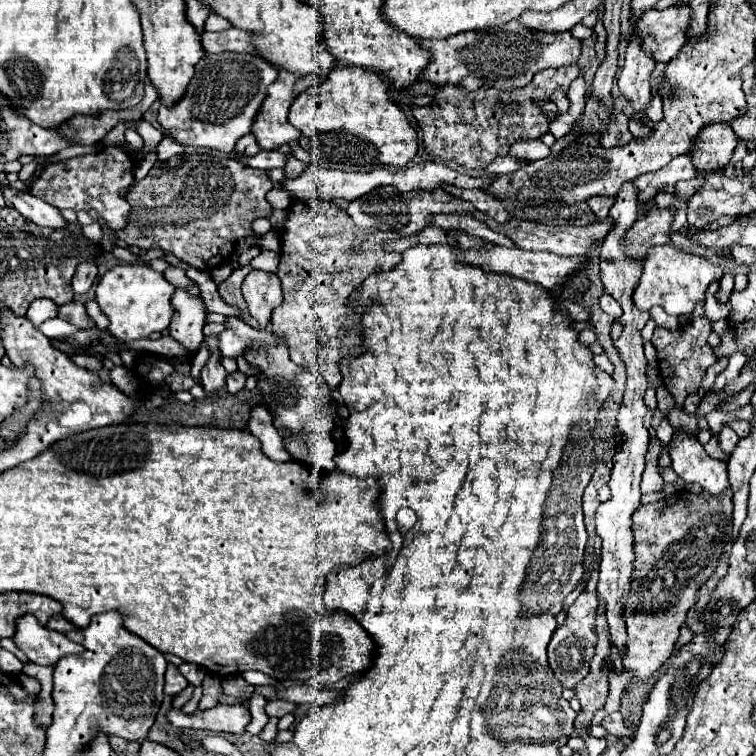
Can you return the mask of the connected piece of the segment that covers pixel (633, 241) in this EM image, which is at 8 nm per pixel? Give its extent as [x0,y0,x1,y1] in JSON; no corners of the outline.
[625,201,675,261]

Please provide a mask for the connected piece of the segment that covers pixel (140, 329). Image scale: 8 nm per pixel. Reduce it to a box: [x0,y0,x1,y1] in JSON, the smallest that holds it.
[95,265,175,341]

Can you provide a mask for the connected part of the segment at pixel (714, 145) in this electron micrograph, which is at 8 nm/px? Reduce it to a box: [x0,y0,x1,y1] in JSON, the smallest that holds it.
[691,123,737,173]

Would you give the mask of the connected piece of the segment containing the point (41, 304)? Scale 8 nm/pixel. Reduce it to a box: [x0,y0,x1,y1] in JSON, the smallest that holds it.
[27,299,57,327]

